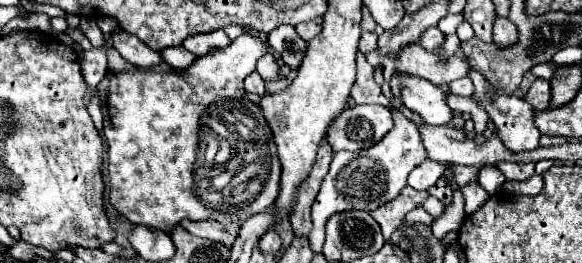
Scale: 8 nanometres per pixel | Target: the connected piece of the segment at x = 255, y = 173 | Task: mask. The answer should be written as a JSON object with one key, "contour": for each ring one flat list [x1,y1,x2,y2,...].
{"contour":[[240,35,234,39,230,45,218,49,216,53,208,53,200,57,192,67,184,69,182,73,174,73,172,67,166,63,164,67,154,67,154,69,138,69,138,71,108,71,104,83,98,85,100,95,108,101,108,116,110,123,104,123,104,139,108,145,108,173,110,173,110,203,122,213,126,219,130,219,136,225,146,225,152,229,160,229,170,233,182,219,190,221,206,221,214,219,218,223,244,223,248,217,266,211,278,197,280,189,280,163,278,163,278,153,276,145,272,139,272,131,260,115,260,109,244,97,244,79,252,71,256,71,256,63,262,55,270,53,270,45,266,47,260,37,254,35]]}

